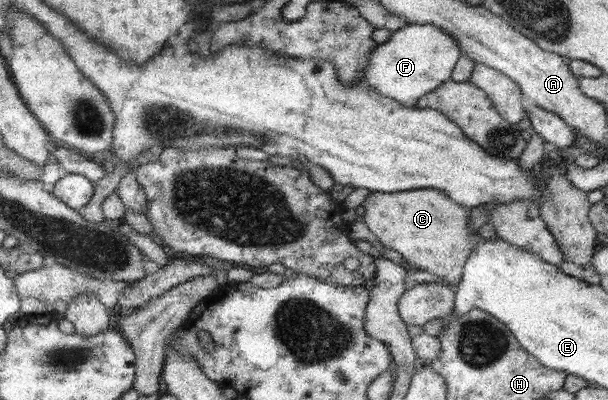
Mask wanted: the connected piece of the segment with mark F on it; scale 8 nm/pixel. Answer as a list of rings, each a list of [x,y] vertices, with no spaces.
[[[409,24],[391,32],[385,43],[376,44],[369,54],[363,77],[355,84],[367,84],[376,92],[397,100],[403,107],[411,107],[422,95],[450,79],[454,66],[462,55],[454,37],[433,24]]]

